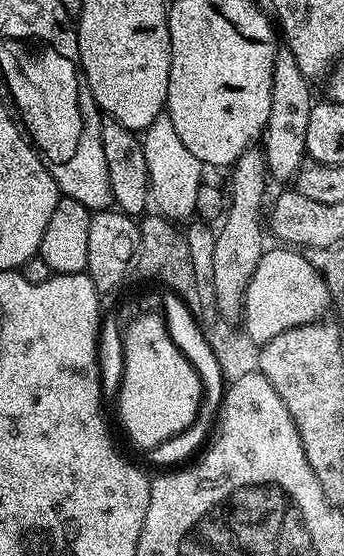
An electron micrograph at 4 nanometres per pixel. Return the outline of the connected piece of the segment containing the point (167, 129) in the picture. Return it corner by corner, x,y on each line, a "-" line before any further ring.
158,115
142,135
144,159
148,163
150,194
159,214
172,221
189,220
195,214
196,194
199,192
204,176
204,165
184,146
177,136
169,115

